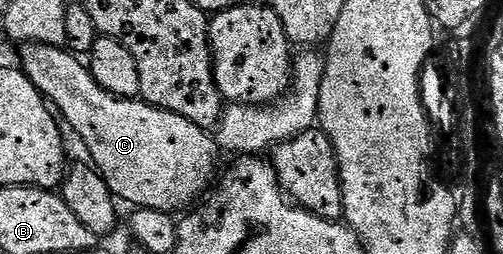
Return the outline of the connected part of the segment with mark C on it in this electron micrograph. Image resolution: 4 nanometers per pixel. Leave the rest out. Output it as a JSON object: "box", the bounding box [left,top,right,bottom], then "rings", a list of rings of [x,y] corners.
{"box":[22,43,217,214],"rings":[[[27,43],[22,49],[23,72],[33,83],[33,87],[37,87],[37,91],[54,106],[58,116],[64,122],[67,120],[72,131],[83,140],[83,145],[91,156],[90,164],[98,169],[105,179],[112,198],[120,202],[128,201],[131,207],[174,214],[175,209],[186,210],[192,203],[198,202],[201,195],[208,192],[216,176],[215,153],[217,154],[216,138],[208,130],[189,123],[189,119],[181,115],[173,115],[169,111],[153,107],[142,99],[124,99],[105,92],[93,79],[90,68],[84,62],[82,65],[79,62],[82,60],[66,48]]]}

